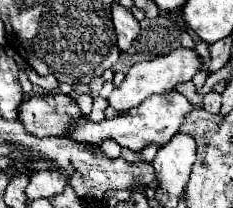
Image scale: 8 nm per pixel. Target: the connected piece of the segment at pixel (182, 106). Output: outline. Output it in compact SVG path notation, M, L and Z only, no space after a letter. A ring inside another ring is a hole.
M171 92L171 100L167 100L165 96L149 96L139 106L127 110L125 114L119 114L119 116L103 120L103 122L93 122L93 120L81 116L81 118L77 118L75 124L69 126L65 136L79 144L91 144L91 146L101 146L103 140L111 138L119 146L127 146L133 152L141 152L149 144L157 144L159 148L165 146L177 134L179 124L183 124L183 118L187 112L191 112L191 104L179 92Z

